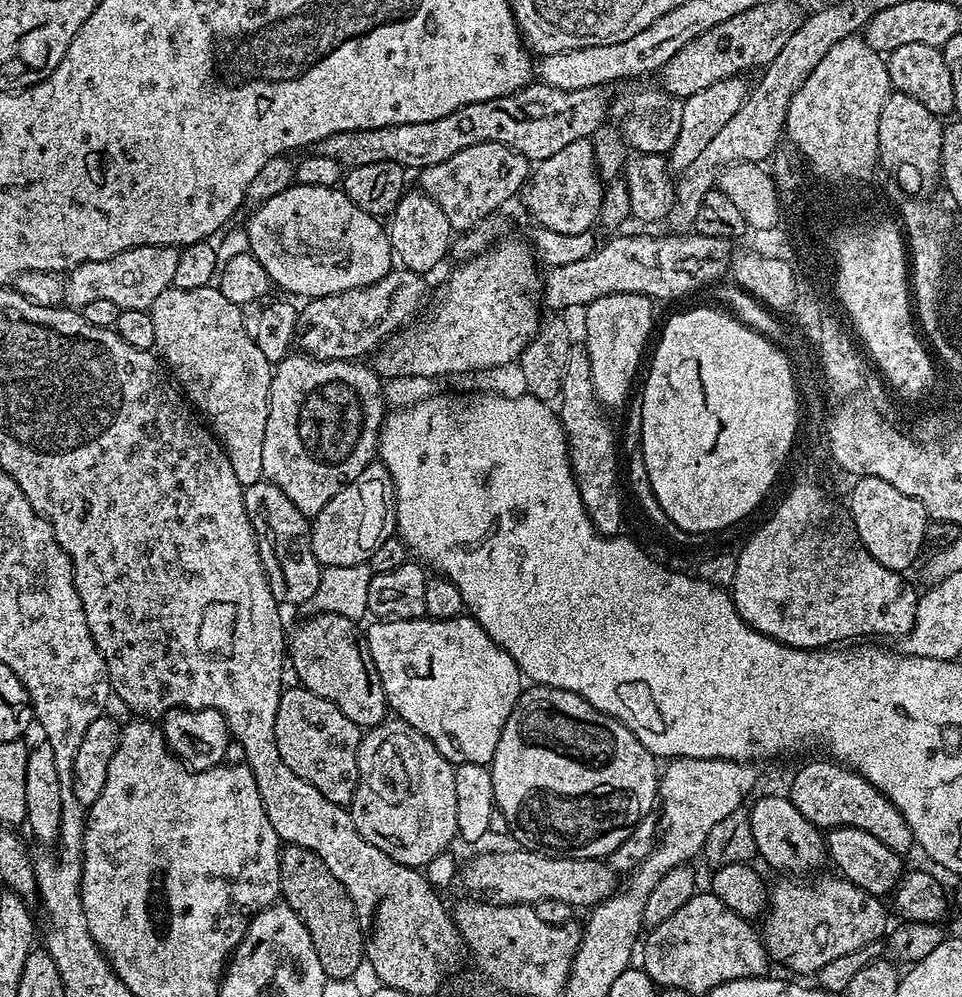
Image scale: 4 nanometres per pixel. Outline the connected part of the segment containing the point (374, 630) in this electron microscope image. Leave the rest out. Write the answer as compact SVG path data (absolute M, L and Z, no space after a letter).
M461 614L449 620L433 620L431 618L421 618L418 620L377 619L372 623L376 624L372 624L369 628L366 628L366 639L368 649L370 650L370 658L374 658L374 666L378 670L378 678L382 678L382 690L386 690L389 709L399 719L406 721L410 726L414 726L414 730L426 734L426 738L430 738L434 742L434 746L438 746L441 754L447 760L451 760L453 765L491 765L494 758L494 750L498 746L498 738L502 734L502 726L506 726L506 718L510 718L510 714L514 710L514 706L518 702L522 691L522 683L520 684L522 673L519 666L514 662L514 658L510 658L510 654L506 654L506 650L499 648L490 638L490 634L486 634L486 630L482 630L482 626L467 614Z

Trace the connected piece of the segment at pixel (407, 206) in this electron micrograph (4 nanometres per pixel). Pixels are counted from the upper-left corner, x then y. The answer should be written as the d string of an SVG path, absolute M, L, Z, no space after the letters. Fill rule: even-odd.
M419 190L405 191L386 224L388 241L392 243L393 257L412 272L428 274L449 255L454 243L454 233L442 206Z

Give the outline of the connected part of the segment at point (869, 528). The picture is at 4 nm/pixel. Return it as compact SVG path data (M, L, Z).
M859 477L855 481L852 493L848 496L846 511L852 517L852 524L860 539L860 545L870 553L882 566L904 574L907 568L920 556L924 548L924 535L928 532L930 517L926 506L910 494L882 482L882 478Z

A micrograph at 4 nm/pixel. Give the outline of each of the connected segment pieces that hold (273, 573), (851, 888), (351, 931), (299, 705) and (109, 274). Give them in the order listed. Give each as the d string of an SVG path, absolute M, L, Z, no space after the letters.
M265 479L254 482L249 488L244 489L244 501L248 517L254 526L260 561L264 564L264 572L268 575L268 584L272 588L274 598L278 602L292 602L291 605L294 606L306 602L308 598L313 597L315 590L318 589L322 571L318 558L314 556L309 517L304 516L302 510L298 510L298 506L294 506L294 502L290 502L290 498L286 498L286 494L282 494L282 490L278 490L278 486L274 486Z
M839 874L824 875L815 878L780 878L776 885L771 885L768 906L762 917L762 939L773 965L781 964L792 972L801 972L802 975L811 977L828 962L833 962L834 958L851 954L868 943L879 941L889 931L888 912L884 909L885 901L881 897L871 896Z
M287 845L280 854L280 896L283 903L288 904L290 910L298 914L298 918L302 918L306 930L310 930L310 942L314 942L314 951L318 954L318 962L322 962L325 977L329 980L353 979L357 975L355 972L359 970L360 964L362 968L366 960L364 935L360 929L358 914L354 910L354 902L350 902L350 894L346 894L346 886L342 886L342 882L338 882L338 878L330 874L326 862L322 862L318 854L302 846Z
M299 686L285 687L278 702L278 718L274 722L274 738L278 746L278 754L282 754L282 762L298 774L298 778L306 778L314 790L326 794L330 802L351 805L354 790L358 782L358 746L362 730L334 702L326 702L326 698L318 698L310 690Z
M143 244L122 250L109 260L99 260L98 262L86 262L82 266L73 268L67 273L64 281L63 303L73 310L83 310L86 302L114 302L114 306L120 309L130 310L151 309L154 298L162 294L162 290L172 287L174 282L174 269L178 267L180 248L171 244Z

